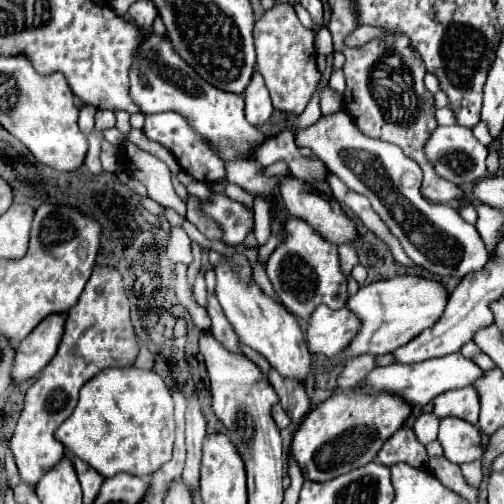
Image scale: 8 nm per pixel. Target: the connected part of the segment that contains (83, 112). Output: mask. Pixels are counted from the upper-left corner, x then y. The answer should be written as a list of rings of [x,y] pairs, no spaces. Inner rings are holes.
[[[84,104],[84,106],[80,108],[80,130],[82,130],[84,134],[92,130],[96,110],[98,110],[98,108],[96,108],[96,106],[92,106],[92,104]]]

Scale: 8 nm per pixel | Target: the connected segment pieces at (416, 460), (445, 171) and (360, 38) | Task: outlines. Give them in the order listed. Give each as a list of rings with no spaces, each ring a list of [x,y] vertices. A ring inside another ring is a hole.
[[[400,428],[378,452],[376,460],[384,466],[394,466],[398,462],[404,462],[408,466],[420,466],[424,468],[428,462],[426,448],[416,440],[412,428]]]
[[[438,126],[432,136],[428,138],[426,146],[424,146],[424,154],[430,160],[430,164],[434,166],[436,174],[444,180],[454,182],[456,186],[466,186],[466,184],[474,184],[476,180],[486,176],[486,146],[482,146],[474,136],[470,128],[464,126]]]
[[[362,26],[362,28],[358,28],[358,30],[346,40],[346,44],[348,44],[348,46],[360,46],[360,44],[364,44],[364,42],[368,42],[368,40],[372,40],[372,38],[376,38],[376,36],[380,36],[380,30],[372,28],[372,26]]]

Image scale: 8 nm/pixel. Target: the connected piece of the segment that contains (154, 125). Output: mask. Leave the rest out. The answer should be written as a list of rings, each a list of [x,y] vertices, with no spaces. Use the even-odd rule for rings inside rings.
[[[176,112],[150,114],[150,116],[146,116],[146,124],[144,124],[142,130],[144,130],[144,134],[146,134],[150,140],[160,142],[164,148],[168,148],[168,150],[174,154],[174,158],[178,160],[180,168],[182,168],[186,174],[190,174],[194,180],[204,182],[204,184],[214,184],[214,182],[226,178],[224,162],[210,150],[210,146],[206,146],[206,142],[204,142],[200,136],[196,136],[196,134],[190,130],[188,122],[186,122],[180,114],[176,114]]]

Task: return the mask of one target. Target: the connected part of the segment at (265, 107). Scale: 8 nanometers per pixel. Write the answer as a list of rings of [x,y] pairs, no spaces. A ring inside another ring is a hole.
[[[258,72],[254,74],[252,82],[248,84],[244,100],[246,100],[246,120],[252,126],[262,126],[264,122],[270,120],[274,108],[272,108],[272,102],[270,102],[268,90],[264,86],[264,80]]]

